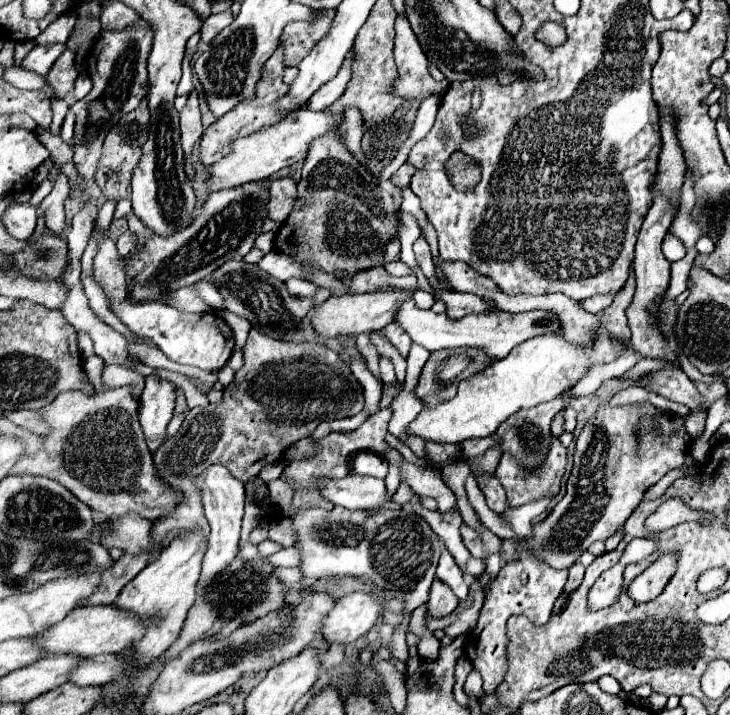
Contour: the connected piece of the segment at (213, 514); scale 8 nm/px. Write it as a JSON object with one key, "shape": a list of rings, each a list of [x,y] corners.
{"shape":[[[209,466],[207,472],[203,472],[201,478],[195,480],[199,490],[203,492],[203,506],[205,506],[205,518],[211,526],[209,534],[209,548],[203,558],[203,570],[199,580],[199,590],[203,598],[207,596],[209,584],[215,580],[217,572],[221,572],[223,566],[231,564],[239,552],[239,534],[241,534],[241,518],[243,518],[243,506],[245,506],[245,488],[243,482],[233,478],[227,468],[223,466]]]}

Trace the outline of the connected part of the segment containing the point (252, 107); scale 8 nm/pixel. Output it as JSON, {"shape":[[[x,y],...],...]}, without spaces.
{"shape":[[[279,44],[279,48],[273,52],[273,56],[265,62],[263,66],[263,76],[257,84],[255,96],[251,100],[241,100],[231,112],[227,112],[225,116],[221,116],[215,124],[211,124],[203,138],[201,138],[201,160],[203,164],[211,166],[215,164],[215,160],[221,160],[223,156],[227,156],[227,152],[231,152],[231,144],[237,138],[249,136],[253,132],[257,132],[259,128],[267,126],[267,124],[275,124],[279,120],[279,112],[275,112],[275,100],[279,100],[279,96],[287,96],[287,84],[283,82],[283,70],[285,70],[285,60],[283,60],[283,46]]]}

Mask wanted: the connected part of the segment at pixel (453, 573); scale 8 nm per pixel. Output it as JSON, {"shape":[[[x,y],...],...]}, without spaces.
{"shape":[[[443,550],[443,554],[441,554],[439,566],[437,566],[437,578],[439,578],[441,582],[445,582],[445,584],[455,592],[455,596],[457,596],[459,600],[465,600],[465,598],[467,598],[469,586],[467,586],[467,582],[465,582],[465,578],[463,578],[461,568],[455,564],[453,556],[451,556],[447,550]]]}

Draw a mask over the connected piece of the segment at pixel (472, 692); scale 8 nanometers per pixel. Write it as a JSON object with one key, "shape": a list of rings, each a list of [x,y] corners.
{"shape":[[[471,672],[469,676],[467,676],[467,680],[465,680],[465,686],[463,686],[463,690],[465,690],[465,694],[467,696],[473,696],[473,698],[483,698],[483,688],[481,688],[481,676],[479,676],[479,672]]]}

